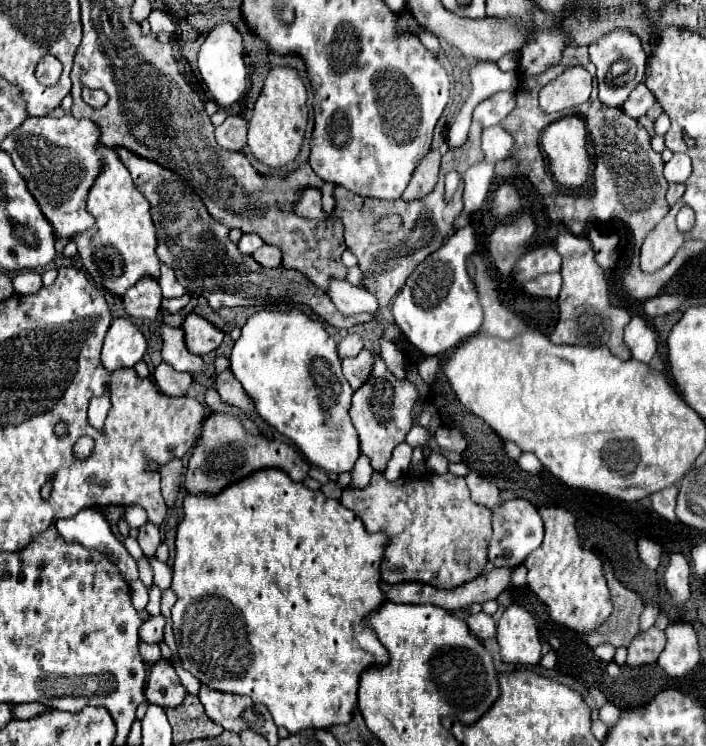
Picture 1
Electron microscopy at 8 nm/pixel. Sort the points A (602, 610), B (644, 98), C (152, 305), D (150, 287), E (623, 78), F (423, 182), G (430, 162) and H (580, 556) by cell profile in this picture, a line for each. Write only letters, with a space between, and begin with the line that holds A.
A H
B
C D
E
F G

